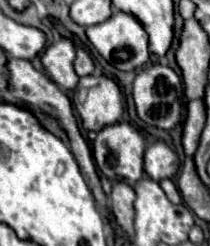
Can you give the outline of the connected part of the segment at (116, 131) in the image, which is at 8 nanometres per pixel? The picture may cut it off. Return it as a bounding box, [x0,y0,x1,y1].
[92,121,146,185]

